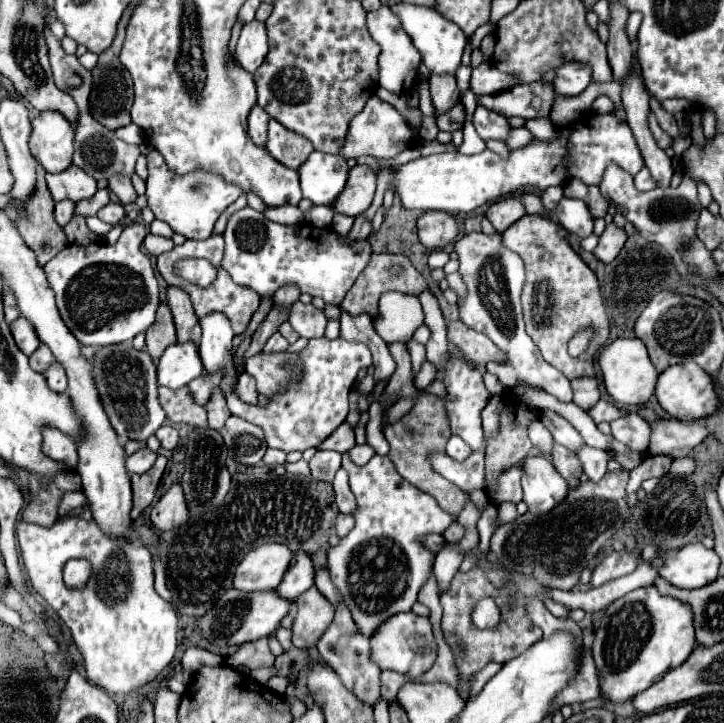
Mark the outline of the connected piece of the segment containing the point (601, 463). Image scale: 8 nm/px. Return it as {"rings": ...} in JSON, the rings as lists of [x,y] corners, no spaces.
{"rings":[[[580,446],[576,450],[576,456],[580,458],[584,472],[588,474],[590,480],[600,480],[606,474],[606,464],[608,464],[608,454],[598,450],[598,448],[590,448],[590,446]]]}

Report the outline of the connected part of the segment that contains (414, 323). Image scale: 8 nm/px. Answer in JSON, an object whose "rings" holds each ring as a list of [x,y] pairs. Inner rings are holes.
{"rings":[[[388,292],[380,296],[374,328],[384,342],[408,342],[424,322],[424,312],[414,296]]]}

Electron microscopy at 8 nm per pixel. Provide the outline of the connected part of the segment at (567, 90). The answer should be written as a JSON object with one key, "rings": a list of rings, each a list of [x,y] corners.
{"rings":[[[566,62],[554,68],[554,72],[556,72],[556,78],[552,80],[552,86],[554,86],[554,92],[560,96],[578,96],[592,82],[590,68],[586,68],[586,64]]]}

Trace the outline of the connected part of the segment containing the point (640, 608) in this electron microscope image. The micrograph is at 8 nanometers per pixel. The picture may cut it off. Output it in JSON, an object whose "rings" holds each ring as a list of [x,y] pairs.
{"rings":[[[654,586],[636,588],[606,608],[594,632],[592,656],[600,678],[600,696],[614,704],[626,702],[668,670],[686,662],[692,650],[694,626],[690,624],[690,608],[680,600],[658,594]]]}

